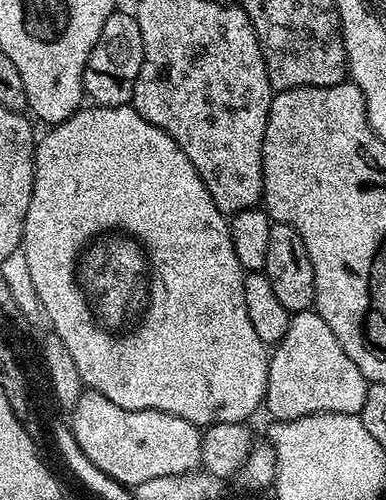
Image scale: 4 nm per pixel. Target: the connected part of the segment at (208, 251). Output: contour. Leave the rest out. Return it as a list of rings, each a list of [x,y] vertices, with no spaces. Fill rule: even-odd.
[[[86,105],[79,108],[66,120],[56,123],[45,139],[38,141],[33,155],[33,195],[25,217],[23,249],[26,252],[31,280],[44,317],[57,335],[62,338],[75,362],[82,383],[88,389],[98,390],[107,400],[128,410],[162,410],[179,416],[204,428],[214,422],[244,423],[265,400],[269,379],[270,351],[263,340],[255,336],[251,320],[247,317],[247,304],[243,304],[243,280],[245,274],[235,256],[231,244],[226,215],[215,208],[213,198],[207,192],[199,172],[183,156],[183,152],[159,128],[137,115],[132,105],[99,106]],[[163,344],[179,344],[181,362],[163,362]]]

